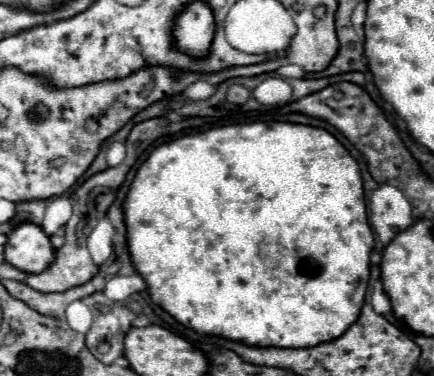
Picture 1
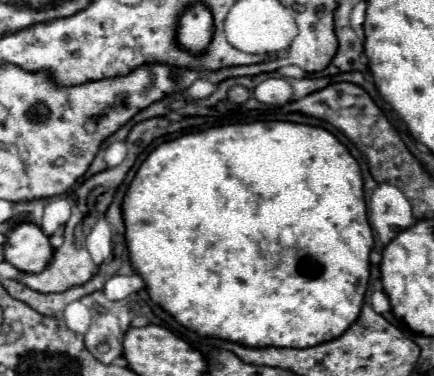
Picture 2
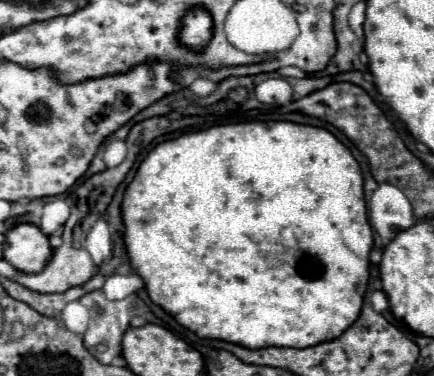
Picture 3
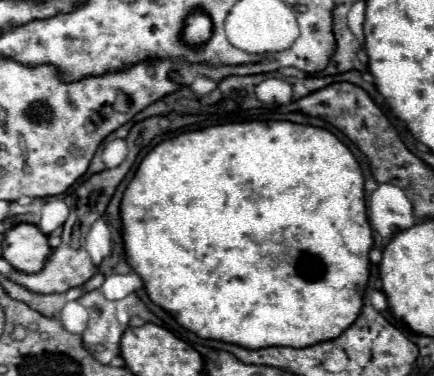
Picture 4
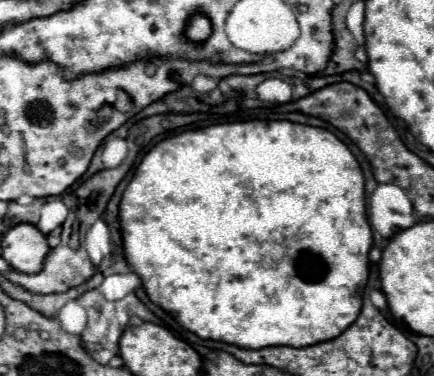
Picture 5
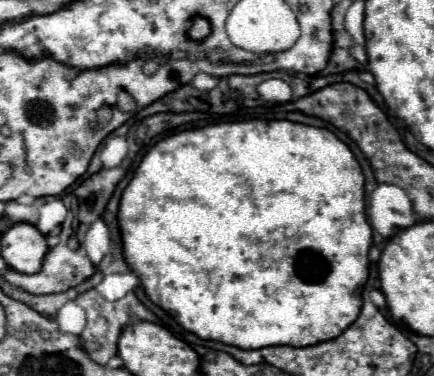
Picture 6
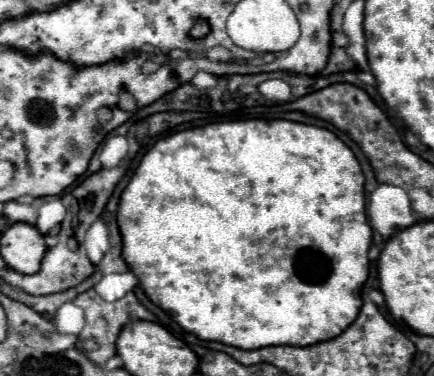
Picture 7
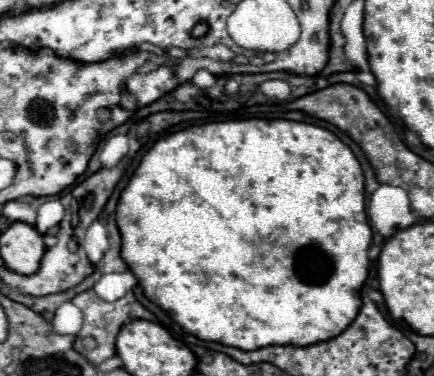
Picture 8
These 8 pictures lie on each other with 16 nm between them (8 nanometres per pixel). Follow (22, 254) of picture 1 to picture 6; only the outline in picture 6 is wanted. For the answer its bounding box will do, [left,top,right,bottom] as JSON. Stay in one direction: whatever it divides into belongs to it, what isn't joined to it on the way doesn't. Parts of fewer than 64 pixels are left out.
[2,224,48,272]

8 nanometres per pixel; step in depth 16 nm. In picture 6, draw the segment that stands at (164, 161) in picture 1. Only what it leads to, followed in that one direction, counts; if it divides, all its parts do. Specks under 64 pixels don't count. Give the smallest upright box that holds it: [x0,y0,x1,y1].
[118,120,372,348]

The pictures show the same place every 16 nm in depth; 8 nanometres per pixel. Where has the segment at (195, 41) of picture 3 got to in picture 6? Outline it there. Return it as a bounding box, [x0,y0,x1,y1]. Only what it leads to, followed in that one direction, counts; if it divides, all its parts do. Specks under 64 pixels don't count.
[188,16,210,40]

